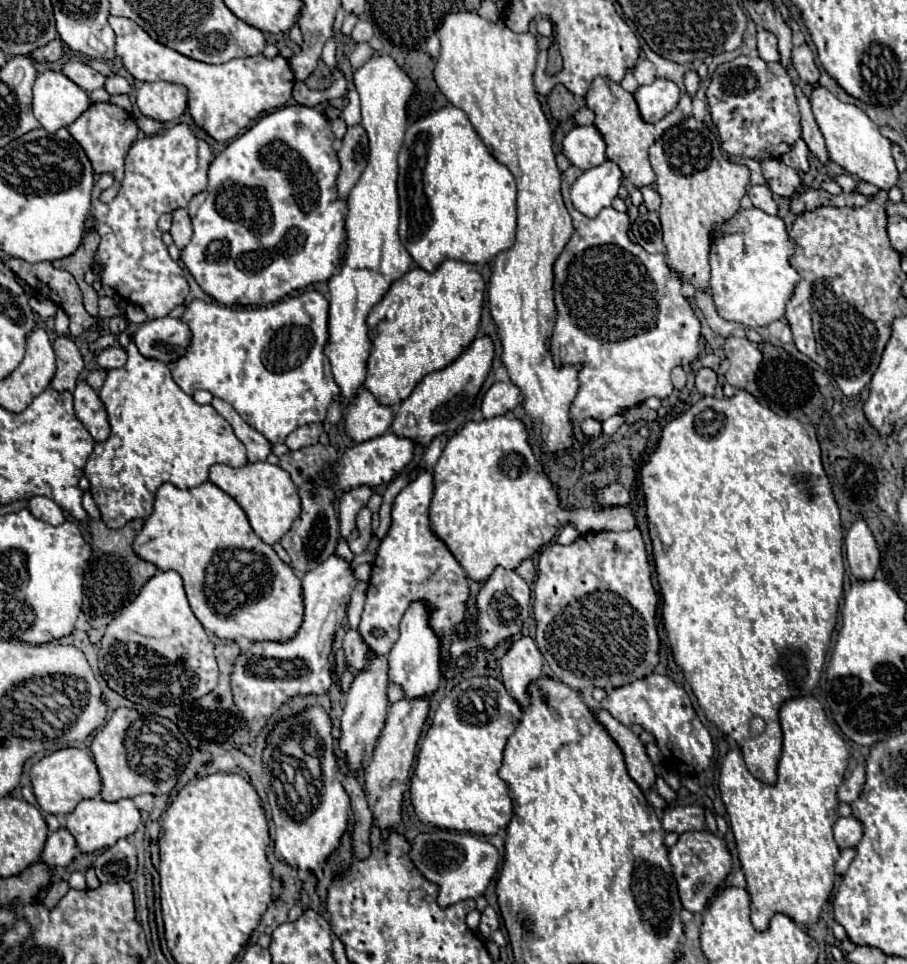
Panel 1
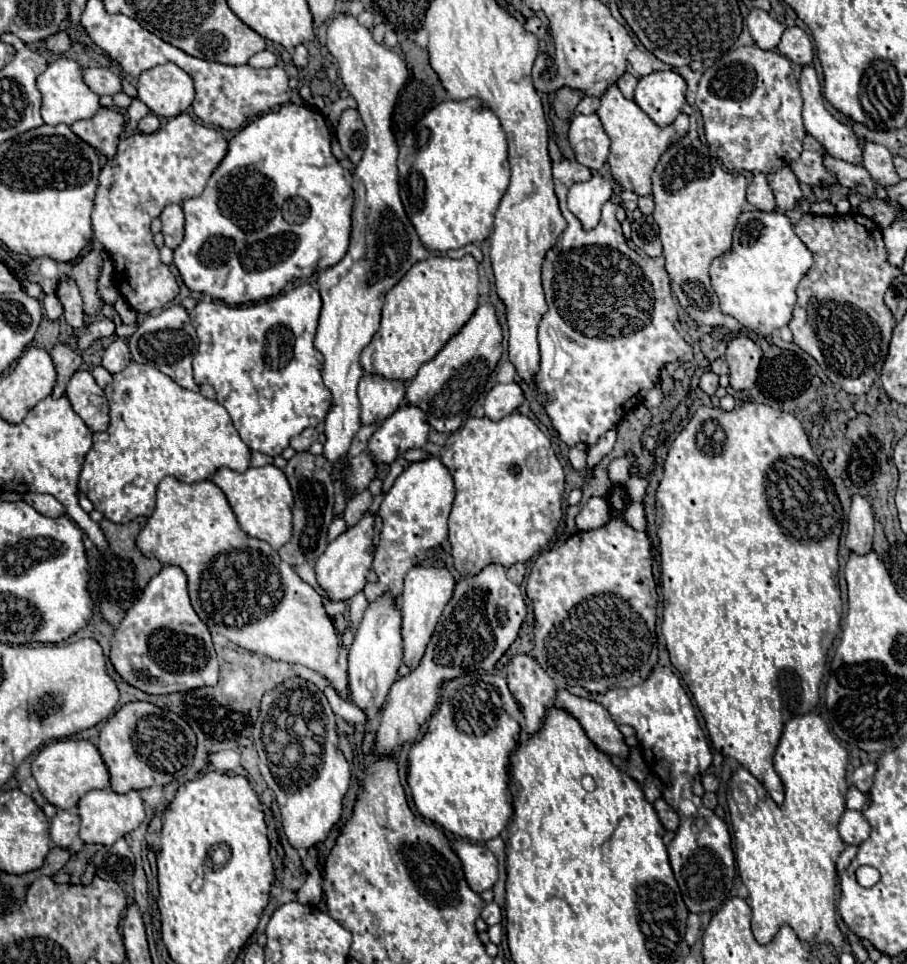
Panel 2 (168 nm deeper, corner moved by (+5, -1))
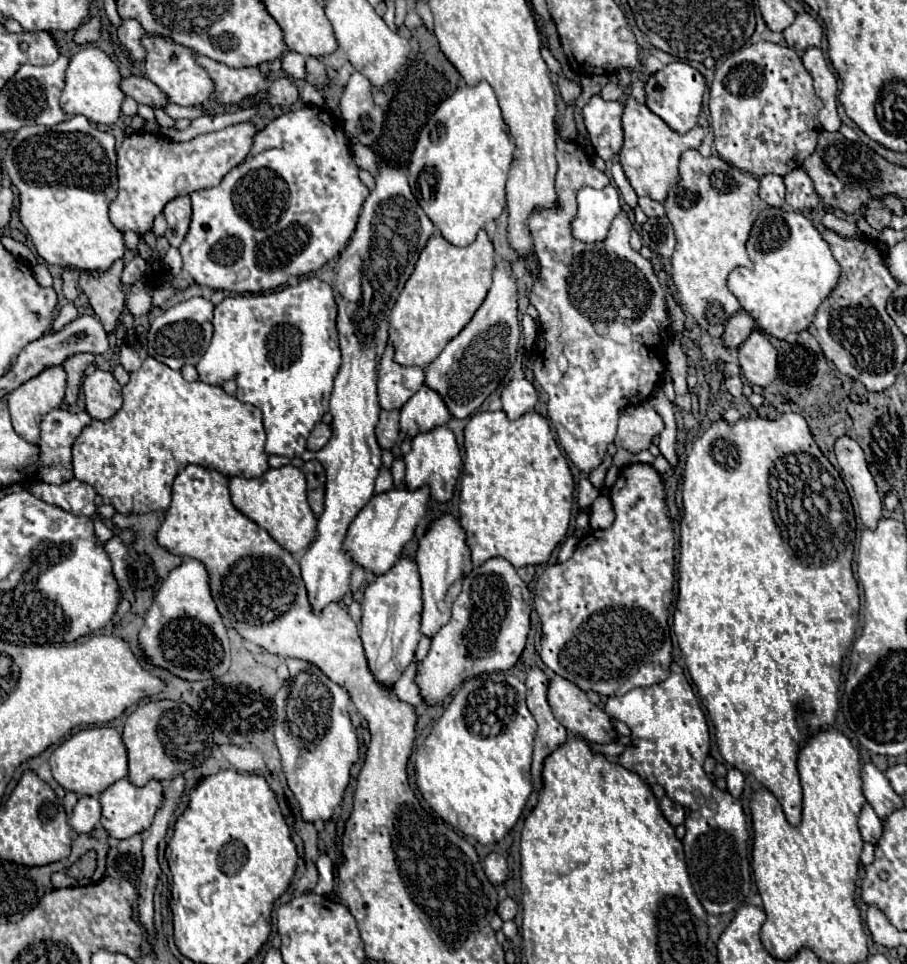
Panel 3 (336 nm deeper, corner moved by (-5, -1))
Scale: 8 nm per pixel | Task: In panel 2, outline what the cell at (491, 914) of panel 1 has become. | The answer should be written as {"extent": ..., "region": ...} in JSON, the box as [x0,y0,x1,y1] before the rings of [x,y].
{"extent":[481,903,501,927],"region":[[[489,903],[489,905],[485,905],[485,909],[481,911],[481,919],[483,919],[489,927],[501,923],[501,909],[497,907],[497,903]]]}

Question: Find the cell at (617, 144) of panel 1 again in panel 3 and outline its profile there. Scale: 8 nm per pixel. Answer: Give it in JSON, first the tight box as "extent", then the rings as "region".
{"extent":[619,97,705,203],"region":[[[633,97],[625,99],[623,109],[623,131],[625,143],[619,151],[619,161],[623,171],[639,197],[651,197],[659,203],[667,199],[667,193],[679,181],[679,159],[687,149],[699,149],[705,131],[703,127],[693,127],[689,133],[675,133],[661,117],[647,109],[647,105],[639,105]]]}

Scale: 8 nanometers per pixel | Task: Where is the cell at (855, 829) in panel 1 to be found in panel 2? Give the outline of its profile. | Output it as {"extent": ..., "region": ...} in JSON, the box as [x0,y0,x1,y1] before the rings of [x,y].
{"extent":[839,811,869,845],"region":[[[845,811],[839,821],[839,835],[845,845],[861,845],[869,837],[869,823],[861,811]]]}

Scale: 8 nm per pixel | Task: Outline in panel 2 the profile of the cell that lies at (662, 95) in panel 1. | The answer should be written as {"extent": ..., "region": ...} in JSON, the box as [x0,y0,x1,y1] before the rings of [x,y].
{"extent":[633,71,687,127],"region":[[[657,71],[641,77],[635,87],[633,101],[653,119],[665,127],[675,121],[685,103],[687,83],[675,71]]]}

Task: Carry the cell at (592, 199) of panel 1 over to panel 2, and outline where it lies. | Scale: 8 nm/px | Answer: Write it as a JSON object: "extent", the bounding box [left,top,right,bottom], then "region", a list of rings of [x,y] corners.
{"extent":[567,173,611,229],"region":[[[595,173],[589,181],[575,183],[569,189],[567,207],[583,223],[583,229],[593,229],[599,223],[603,203],[607,203],[611,195],[611,181]]]}

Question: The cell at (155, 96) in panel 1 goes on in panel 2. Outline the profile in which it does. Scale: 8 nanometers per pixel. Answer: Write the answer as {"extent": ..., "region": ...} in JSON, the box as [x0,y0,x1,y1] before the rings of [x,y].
{"extent":[139,63,195,119],"region":[[[173,63],[157,65],[139,75],[139,99],[161,119],[177,117],[189,109],[195,89],[191,77]]]}

